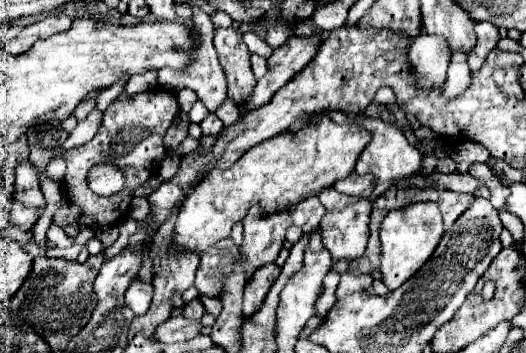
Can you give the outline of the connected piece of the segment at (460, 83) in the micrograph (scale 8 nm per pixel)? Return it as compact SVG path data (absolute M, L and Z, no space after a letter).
M453 53L447 71L447 78L442 88L442 95L446 99L454 99L462 94L471 82L470 68L464 53Z

